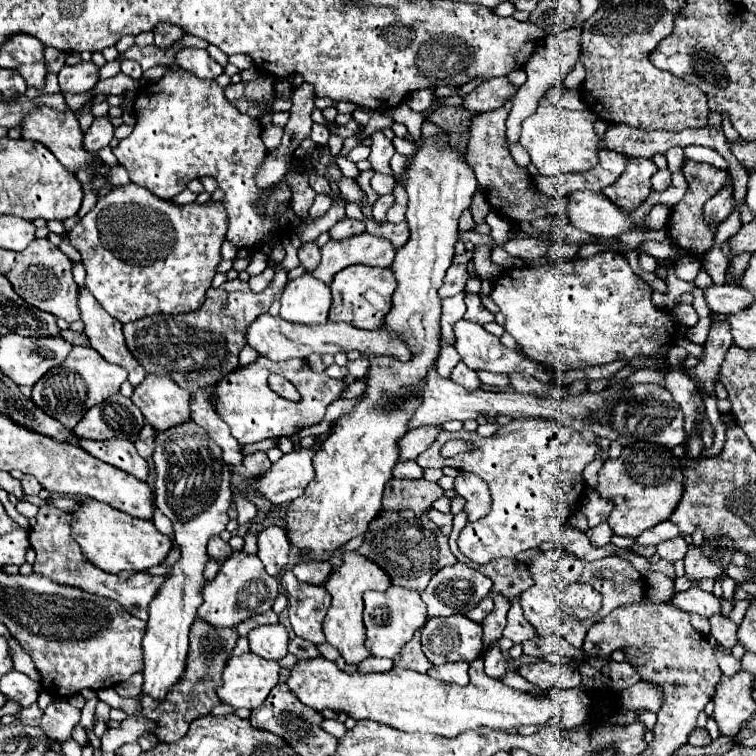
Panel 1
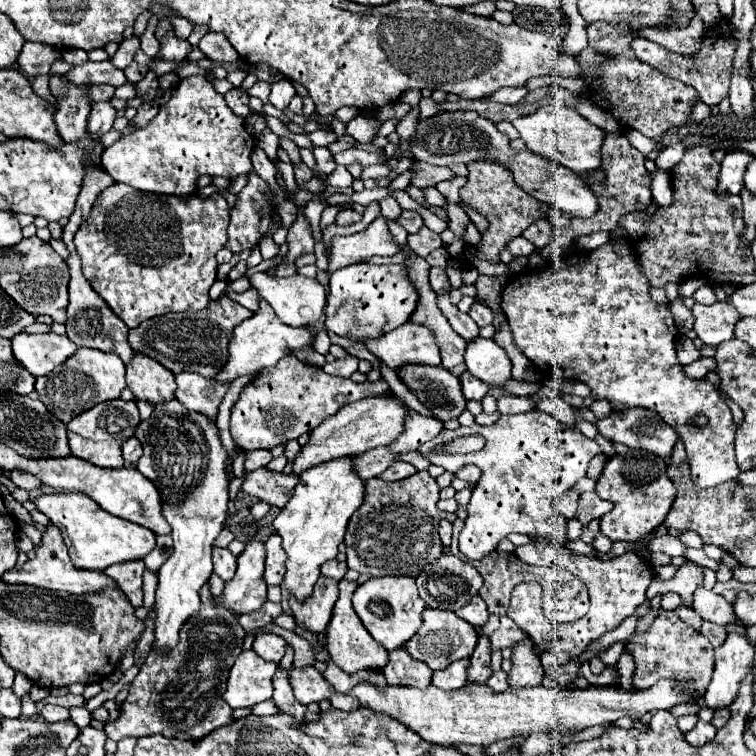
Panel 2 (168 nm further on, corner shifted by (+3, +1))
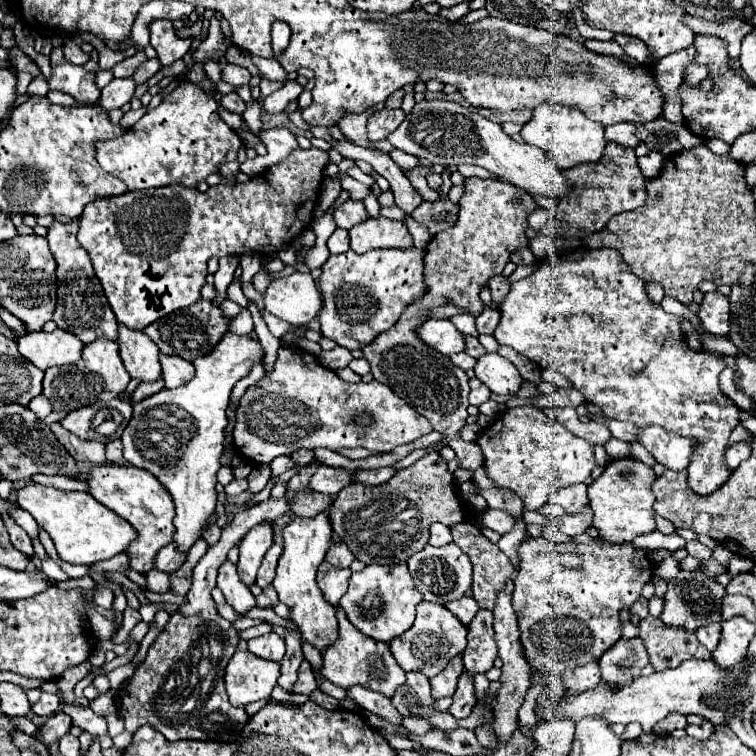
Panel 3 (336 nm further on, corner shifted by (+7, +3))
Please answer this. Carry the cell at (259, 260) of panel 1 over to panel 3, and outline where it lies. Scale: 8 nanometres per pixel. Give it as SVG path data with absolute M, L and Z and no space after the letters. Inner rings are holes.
M294 272L272 280L264 292L264 308L292 326L304 326L316 318L322 300L314 278L304 272Z

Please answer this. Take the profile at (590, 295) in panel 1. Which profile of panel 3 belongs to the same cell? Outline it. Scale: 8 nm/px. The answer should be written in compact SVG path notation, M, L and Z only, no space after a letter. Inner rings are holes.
M581 246L575 249L575 252L560 255L553 261L544 260L536 272L532 272L530 276L512 284L508 296L504 298L504 302L500 306L500 314L502 314L502 320L494 332L494 338L498 340L498 344L506 344L506 346L514 348L522 356L536 362L542 369L552 368L552 370L560 372L562 376L566 376L574 384L574 388L584 394L586 402L598 406L606 418L626 420L636 426L656 424L678 436L694 438L696 446L694 446L694 452L692 452L692 458L690 458L690 464L686 470L688 470L688 484L696 494L702 494L702 496L712 494L730 478L732 470L728 470L728 466L726 466L726 446L728 446L730 432L738 426L738 406L728 396L724 396L718 386L718 376L724 370L724 364L718 360L718 354L710 354L706 350L700 350L700 354L696 354L688 348L688 344L682 340L684 332L680 330L680 318L664 312L660 304L650 300L650 296L646 292L646 282L642 278L638 278L636 274L632 274L632 270L626 266L626 262L622 260L622 254L618 254L618 250L614 250L614 248L591 249Z

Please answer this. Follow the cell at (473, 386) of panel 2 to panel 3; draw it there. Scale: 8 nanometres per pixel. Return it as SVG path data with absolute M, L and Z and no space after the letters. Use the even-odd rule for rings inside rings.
M470 378L470 404L480 406L488 398L490 398L490 390L478 378Z

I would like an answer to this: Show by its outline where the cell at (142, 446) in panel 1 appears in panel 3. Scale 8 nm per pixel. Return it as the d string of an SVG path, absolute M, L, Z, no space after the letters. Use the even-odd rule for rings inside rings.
M120 440L106 444L106 458L110 464L126 464L126 460L122 456L122 442Z

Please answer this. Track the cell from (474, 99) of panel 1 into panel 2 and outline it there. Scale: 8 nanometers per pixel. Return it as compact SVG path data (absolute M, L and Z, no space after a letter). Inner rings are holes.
M502 88L496 94L492 94L490 100L502 104L518 104L522 98L526 98L526 94L528 94L526 88Z

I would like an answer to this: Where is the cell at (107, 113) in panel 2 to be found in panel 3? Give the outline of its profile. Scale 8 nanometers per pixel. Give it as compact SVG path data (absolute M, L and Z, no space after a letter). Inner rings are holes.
M114 78L108 86L102 88L98 106L104 112L112 112L116 108L122 108L126 102L132 100L134 90L136 90L136 82L132 78Z

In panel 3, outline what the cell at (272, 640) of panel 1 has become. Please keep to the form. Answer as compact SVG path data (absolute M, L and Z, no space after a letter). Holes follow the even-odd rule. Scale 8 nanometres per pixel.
M274 632L248 640L248 650L252 654L264 658L264 660L274 660L274 662L280 662L284 652L286 652L284 640L278 634L274 634Z

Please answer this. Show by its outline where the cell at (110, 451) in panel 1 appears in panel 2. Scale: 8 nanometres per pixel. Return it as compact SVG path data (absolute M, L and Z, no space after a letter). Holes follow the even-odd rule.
M68 432L68 446L76 458L82 458L90 464L96 464L102 468L122 468L124 466L118 440L92 442L74 432Z

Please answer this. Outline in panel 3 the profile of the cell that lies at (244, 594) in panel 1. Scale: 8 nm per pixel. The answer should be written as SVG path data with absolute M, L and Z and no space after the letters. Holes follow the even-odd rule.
M258 524L252 528L238 544L240 558L238 558L238 574L240 580L250 588L256 582L256 572L266 550L272 546L272 528L270 524Z

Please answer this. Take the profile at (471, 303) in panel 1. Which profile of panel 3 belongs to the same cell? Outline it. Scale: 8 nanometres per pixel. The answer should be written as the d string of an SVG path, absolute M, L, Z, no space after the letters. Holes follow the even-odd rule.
M484 308L478 316L476 316L476 330L480 334L492 334L496 330L500 322L500 312L498 310L490 310L490 308Z

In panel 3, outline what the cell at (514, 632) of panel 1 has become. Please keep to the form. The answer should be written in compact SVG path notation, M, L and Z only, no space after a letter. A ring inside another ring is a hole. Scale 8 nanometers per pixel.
M478 610L474 620L468 626L468 646L462 652L464 670L468 674L486 672L492 668L494 658L498 656L494 628L492 628L492 612Z

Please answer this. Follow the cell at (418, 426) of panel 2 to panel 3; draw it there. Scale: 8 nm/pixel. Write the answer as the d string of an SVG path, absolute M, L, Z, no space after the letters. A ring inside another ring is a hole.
M278 348L278 360L276 368L272 374L266 374L258 384L250 386L238 406L238 422L234 426L234 446L238 454L242 454L246 460L254 464L270 464L272 458L282 456L282 454L292 454L298 448L330 448L334 452L340 452L342 448L366 448L370 452L390 452L396 446L408 444L412 440L418 440L426 434L432 432L432 426L422 414L418 414L414 408L410 408L402 398L398 398L390 388L386 388L382 382L358 382L358 384L348 384L336 376L336 372L326 370L314 354L310 352L300 352L292 348ZM264 394L278 394L282 400L260 400ZM360 412L370 412L374 416L374 424L364 428L364 426L354 426L352 418Z

